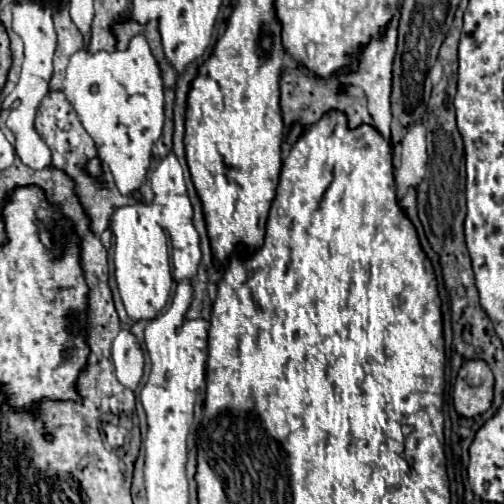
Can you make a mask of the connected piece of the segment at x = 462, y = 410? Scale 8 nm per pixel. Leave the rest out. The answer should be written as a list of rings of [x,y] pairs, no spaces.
[[[482,359],[466,361],[454,383],[454,407],[464,417],[482,415],[492,403],[494,375]]]

